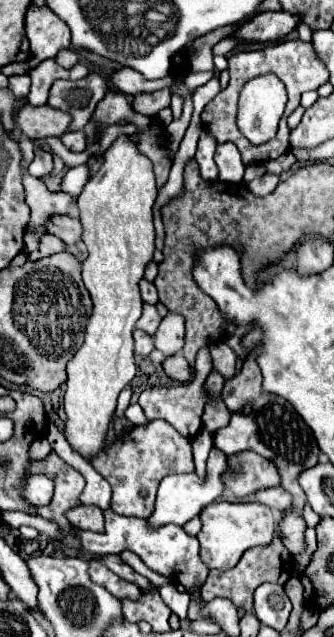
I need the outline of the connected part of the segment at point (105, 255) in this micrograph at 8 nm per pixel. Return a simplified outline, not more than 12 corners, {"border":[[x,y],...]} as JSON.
{"border":[[128,135],[78,197],[94,311],[68,361],[66,439],[104,443],[134,379],[154,255],[152,161]]}

